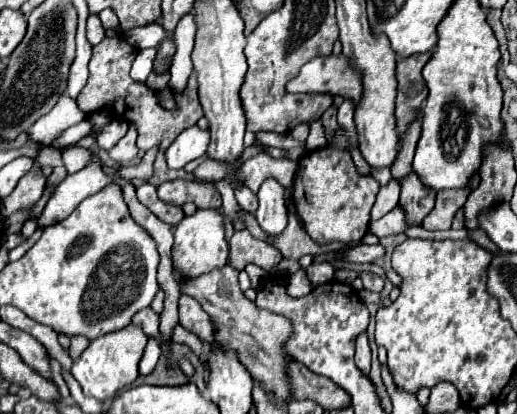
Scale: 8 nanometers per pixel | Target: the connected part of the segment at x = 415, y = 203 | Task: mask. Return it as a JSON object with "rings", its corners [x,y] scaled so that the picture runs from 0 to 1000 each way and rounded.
{"rings":[[[791,415],[787,425],[779,425],[772,493],[787,507],[787,536],[814,541],[841,498],[841,469],[845,464],[834,464],[834,454],[818,454],[807,415]]]}

